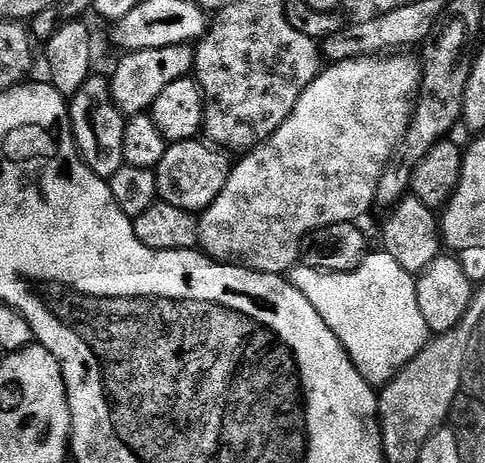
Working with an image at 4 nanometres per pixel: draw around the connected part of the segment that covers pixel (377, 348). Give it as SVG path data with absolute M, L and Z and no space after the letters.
M369 252L364 262L349 273L324 273L320 269L311 269L303 263L297 263L288 270L286 279L306 297L310 307L314 307L314 311L322 317L322 323L326 323L338 343L342 343L354 367L370 386L383 387L390 384L428 346L430 334L426 319L418 308L416 277L408 273L406 267L401 267L389 253Z

